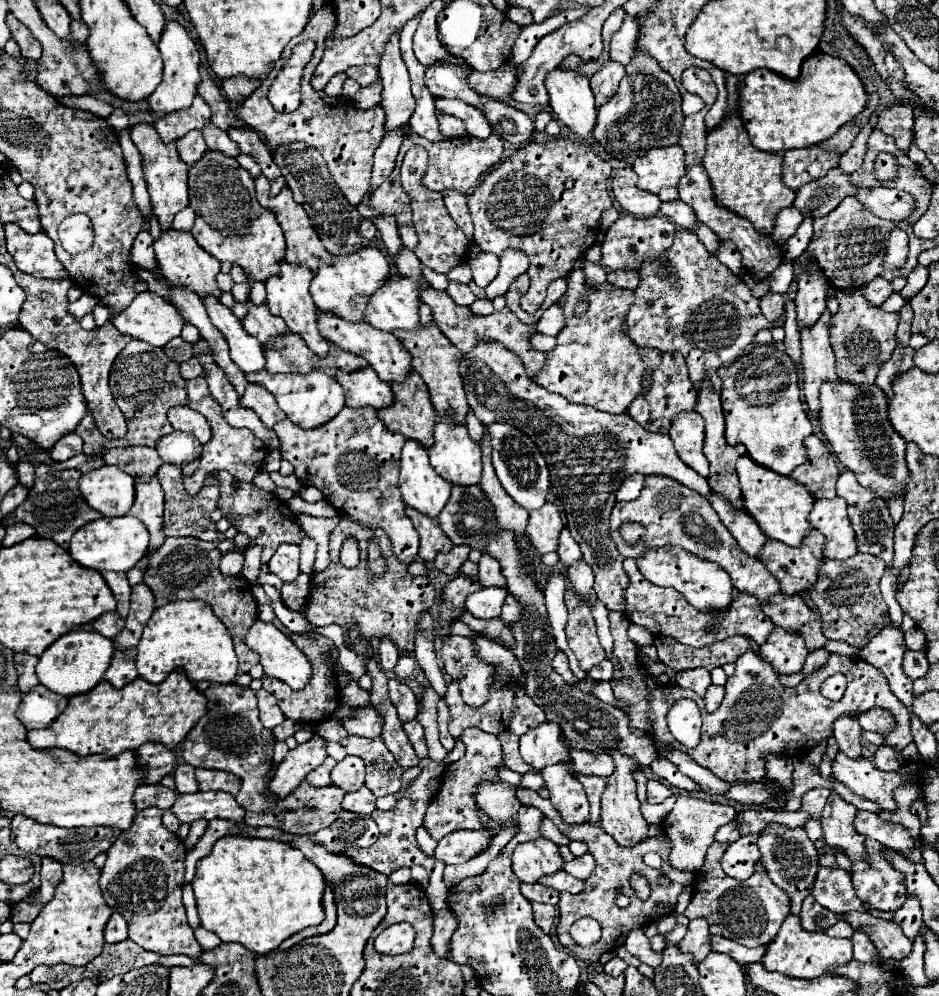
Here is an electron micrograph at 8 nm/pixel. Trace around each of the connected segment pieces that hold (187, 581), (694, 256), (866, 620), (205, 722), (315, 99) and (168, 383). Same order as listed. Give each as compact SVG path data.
M167 537L163 547L151 555L143 581L155 595L155 607L163 607L165 603L177 599L201 599L209 603L233 639L239 659L239 673L247 673L253 665L259 663L259 655L255 655L255 651L243 643L245 633L257 619L257 601L251 595L251 583L247 579L221 575L219 559L221 551L215 547L215 543L199 541L195 537Z
M677 231L675 241L671 245L671 251L667 251L667 263L675 267L675 279L659 279L655 275L655 263L643 263L639 267L641 283L635 289L635 303L629 307L627 313L627 325L629 325L629 337L637 341L639 347L653 347L659 351L679 351L689 367L689 377L693 385L699 389L701 381L709 377L715 385L715 391L721 391L721 379L717 375L717 369L723 365L731 365L737 357L745 353L745 347L749 347L761 329L777 327L779 323L769 323L767 317L761 315L759 299L751 295L747 285L715 255L711 255L705 245L697 239L693 231Z
M857 553L847 561L825 559L819 565L819 579L811 587L811 599L821 613L821 629L827 639L845 641L853 647L865 647L887 623L887 603L883 601L879 581L883 577L885 563L879 557Z
M211 683L205 691L207 697L207 713L199 719L195 729L183 741L183 759L193 767L205 769L221 769L239 775L243 781L237 803L245 811L265 811L275 805L275 797L267 795L267 773L273 763L273 745L275 737L269 729L259 723L257 697L249 687L239 687L235 683L221 685Z
M325 5L317 15L313 15L307 23L307 27L303 29L303 35L297 37L297 41L303 39L313 39L317 43L317 49L313 53L313 59L307 63L305 71L303 71L303 79L301 79L301 105L293 111L293 113L279 113L273 109L273 105L267 101L267 89L273 83L277 71L281 69L281 65L277 63L275 69L271 71L271 75L267 75L261 83L261 87L241 103L239 107L239 117L245 121L247 127L255 129L257 133L263 133L263 137L267 139L269 147L277 147L277 145L285 145L285 143L293 143L293 141L303 141L311 147L315 147L323 159L327 161L329 173L335 179L337 187L343 191L343 195L347 197L347 201L351 205L359 205L361 199L367 195L369 191L369 183L371 183L371 167L373 167L373 153L379 147L385 129L385 113L381 111L381 107L373 107L369 111L359 111L353 107L353 103L349 99L343 97L329 97L325 93L317 93L311 87L311 75L321 59L321 47L325 47L325 39L327 35L335 29L335 11Z
M129 341L125 349L117 355L111 369L111 391L113 395L125 395L117 399L117 405L127 419L127 435L123 439L107 439L95 427L93 419L87 415L81 425L77 427L77 435L85 441L83 453L85 455L105 455L113 447L131 447L131 445L147 445L155 447L155 443L173 431L171 423L167 421L167 411L173 405L187 405L187 381L179 373L179 365L169 361L163 349L151 347L149 343Z

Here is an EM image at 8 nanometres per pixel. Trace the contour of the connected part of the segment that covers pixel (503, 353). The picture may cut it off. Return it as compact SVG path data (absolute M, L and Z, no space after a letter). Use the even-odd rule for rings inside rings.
M479 341L471 349L471 353L463 355L463 359L461 359L461 377L463 377L465 391L467 391L469 407L481 423L495 423L497 421L497 423L515 425L535 441L535 445L539 447L539 451L543 453L543 457L549 465L551 491L563 503L563 511L565 511L565 517L567 517L569 531L571 531L573 539L579 543L579 547L583 551L583 559L587 559L589 567L595 573L595 587L593 589L595 589L597 597L605 603L607 609L625 611L623 595L627 591L629 579L627 579L627 573L623 571L623 557L619 555L619 551L617 551L617 547L611 539L611 529L609 529L609 515L611 515L611 509L615 505L613 503L615 501L615 491L619 489L621 481L627 475L633 475L633 473L665 475L665 477L671 477L671 479L679 481L681 485L691 487L699 495L709 497L711 489L709 489L707 479L701 477L701 475L695 475L695 471L691 471L679 459L669 435L651 433L651 431L643 429L627 413L621 413L621 415L601 413L601 411L595 411L589 405L575 405L575 403L569 403L567 399L563 399L561 395L547 393L543 387L539 387L537 383L533 383L527 377L521 359L517 355L513 355L513 351L507 351L507 347L503 347L501 343Z

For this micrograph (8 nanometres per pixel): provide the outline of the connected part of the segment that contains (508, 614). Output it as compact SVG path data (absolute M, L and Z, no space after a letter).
M507 595L507 599L505 599L505 603L503 603L503 611L501 611L499 619L501 619L503 623L515 623L515 619L519 621L519 617L521 617L521 605L517 603L517 599L515 599L515 597Z

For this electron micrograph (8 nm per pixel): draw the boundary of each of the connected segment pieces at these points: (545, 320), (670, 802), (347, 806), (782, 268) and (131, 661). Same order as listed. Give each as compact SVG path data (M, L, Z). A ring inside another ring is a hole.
M551 305L545 313L542 314L539 323L537 323L537 331L543 335L557 335L565 325L563 309L559 305Z
M671 795L661 804L650 804L648 802L642 803L640 805L640 810L649 824L661 824L663 819L671 812L677 797Z
M363 785L359 791L347 793L341 805L343 805L345 811L353 811L353 813L361 813L361 815L371 815L373 809L375 809L375 795Z
M784 261L781 263L781 265L768 277L770 291L783 295L789 288L793 280L793 275L793 261Z
M127 649L127 651L113 651L113 659L111 665L105 673L105 681L109 681L113 687L121 689L138 677L135 665L135 649Z

